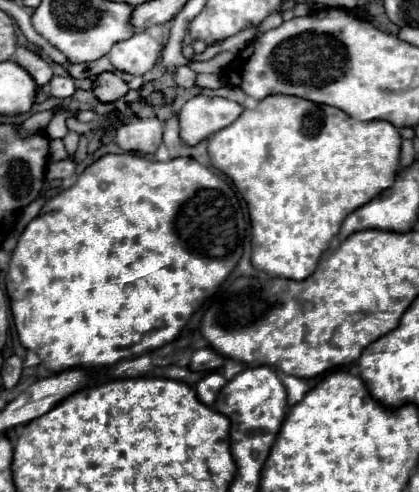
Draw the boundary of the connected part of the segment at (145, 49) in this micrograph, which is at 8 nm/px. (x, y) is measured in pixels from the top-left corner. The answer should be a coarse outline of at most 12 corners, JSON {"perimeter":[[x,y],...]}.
{"perimeter":[[148,32],[114,44],[114,68],[142,76],[160,48]]}

